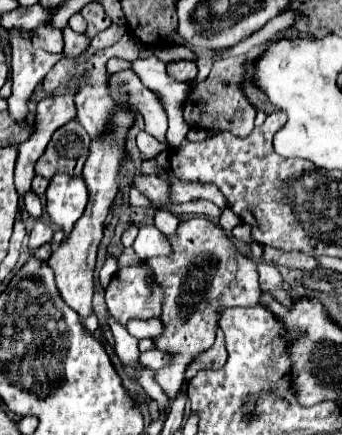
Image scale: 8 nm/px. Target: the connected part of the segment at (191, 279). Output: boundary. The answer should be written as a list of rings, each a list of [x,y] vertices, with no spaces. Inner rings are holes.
[[[203,217],[181,221],[177,237],[171,239],[171,245],[173,257],[149,259],[149,267],[165,291],[161,313],[165,331],[155,339],[155,345],[157,349],[175,355],[165,369],[155,373],[155,381],[173,401],[185,379],[187,365],[197,353],[207,351],[215,341],[219,307],[255,307],[259,303],[261,289],[255,261],[243,257],[227,239],[223,229],[213,221]]]

